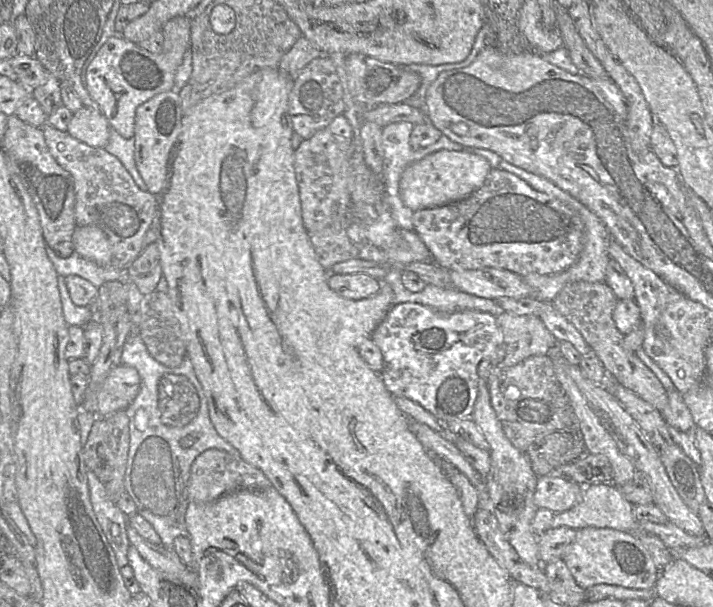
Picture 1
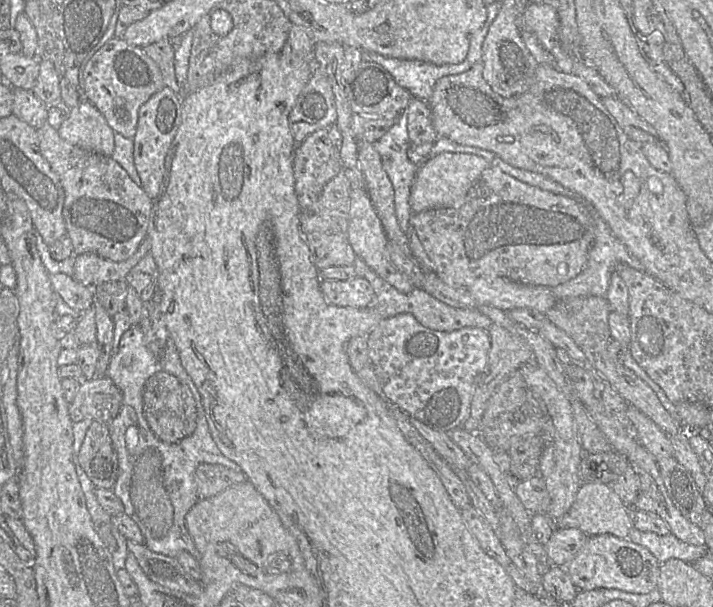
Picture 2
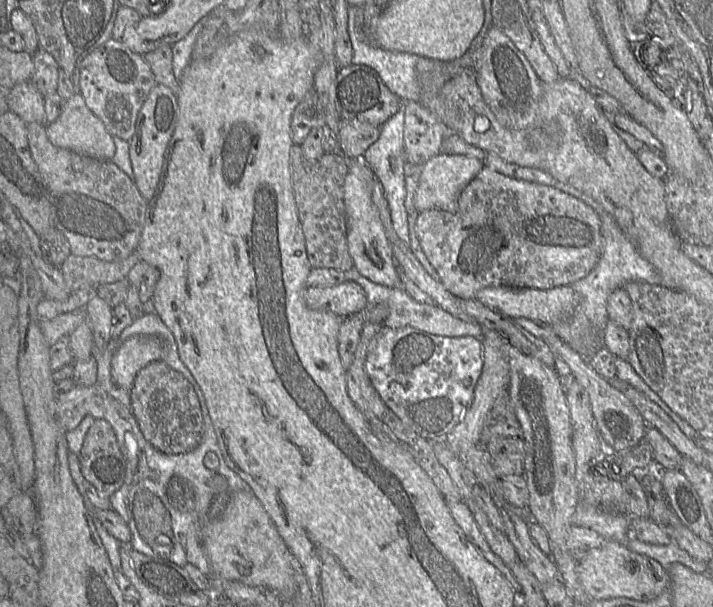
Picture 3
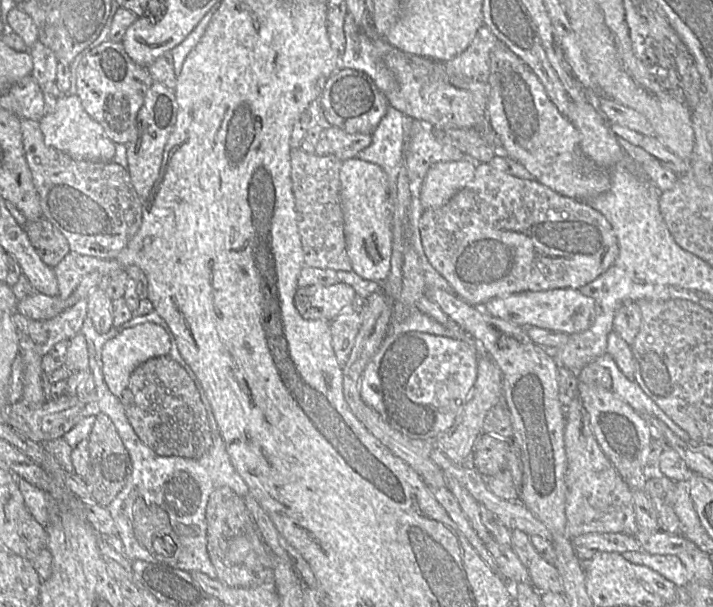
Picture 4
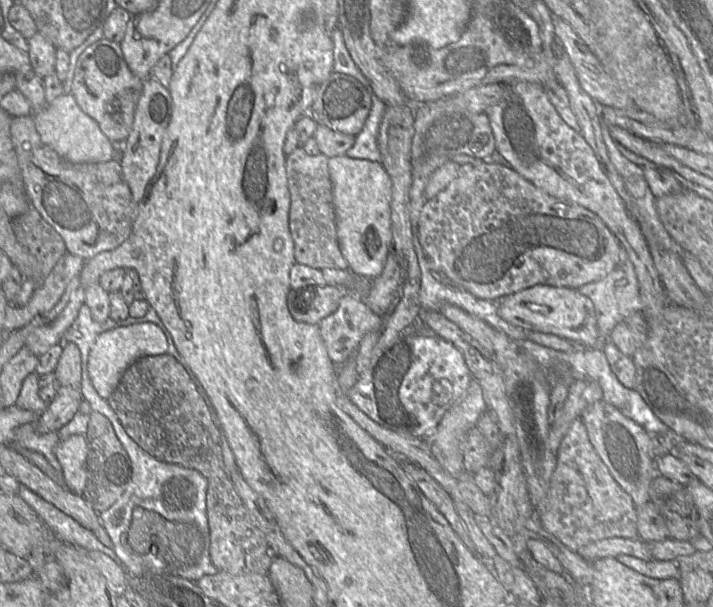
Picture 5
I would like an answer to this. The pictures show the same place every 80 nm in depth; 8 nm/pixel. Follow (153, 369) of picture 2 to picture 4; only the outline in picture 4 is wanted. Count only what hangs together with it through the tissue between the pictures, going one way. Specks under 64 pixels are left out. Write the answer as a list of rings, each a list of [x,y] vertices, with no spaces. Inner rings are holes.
[[[153,310],[147,315],[134,315],[128,322],[120,327],[111,327],[105,334],[98,333],[91,318],[86,316],[79,333],[85,337],[87,342],[89,370],[93,374],[100,411],[107,415],[114,424],[131,460],[132,473],[127,484],[106,507],[115,522],[117,536],[123,543],[125,557],[131,561],[163,562],[173,568],[187,572],[199,571],[212,579],[217,579],[216,570],[207,550],[206,507],[209,498],[215,490],[222,487],[229,487],[241,498],[249,494],[249,489],[230,461],[210,403],[192,369],[181,357],[170,328]],[[143,323],[155,323],[165,330],[171,344],[169,357],[187,372],[207,410],[213,441],[209,450],[198,459],[159,456],[146,446],[129,423],[119,397],[111,393],[104,380],[102,363],[104,344],[124,329]]]

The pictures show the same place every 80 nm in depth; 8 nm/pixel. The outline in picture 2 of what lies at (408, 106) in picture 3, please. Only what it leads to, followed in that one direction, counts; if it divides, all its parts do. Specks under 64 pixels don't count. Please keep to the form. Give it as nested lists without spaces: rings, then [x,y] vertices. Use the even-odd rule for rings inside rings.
[[[411,97],[405,112],[410,142],[412,144],[435,143],[439,135],[433,126],[432,111],[428,101]]]

